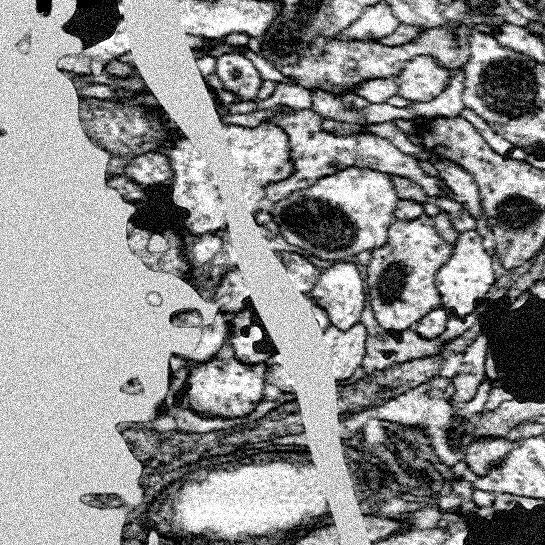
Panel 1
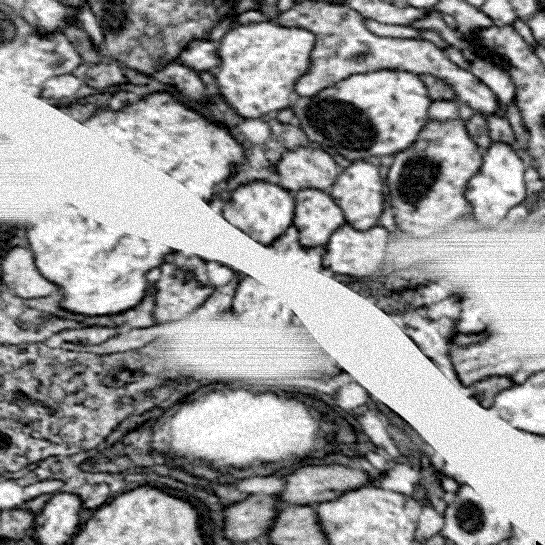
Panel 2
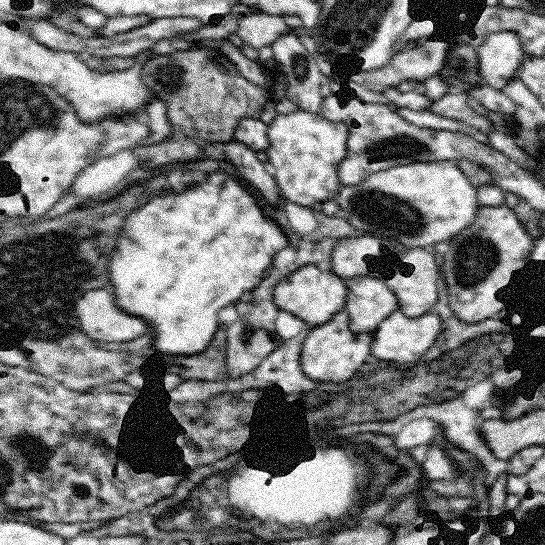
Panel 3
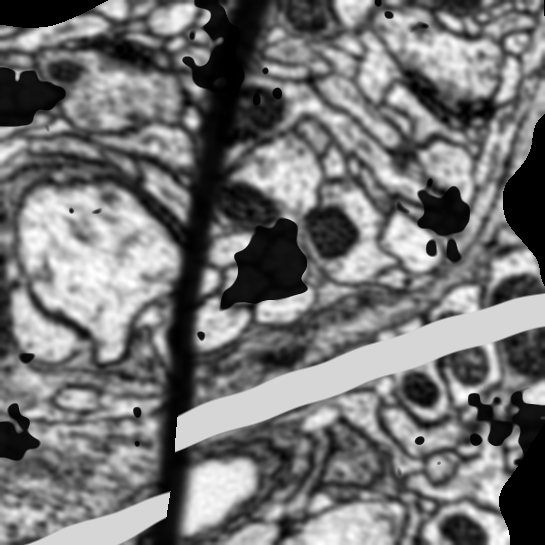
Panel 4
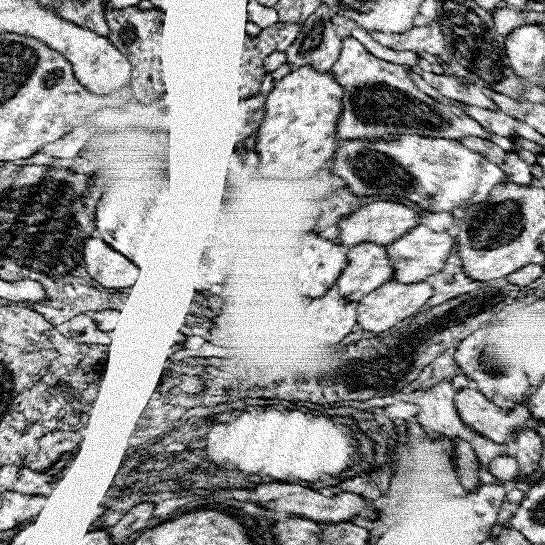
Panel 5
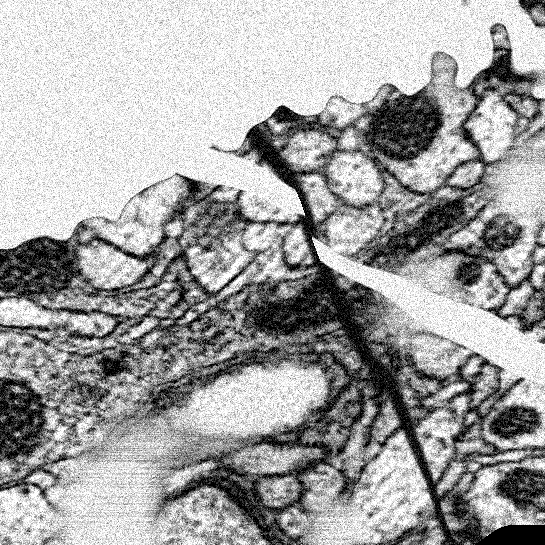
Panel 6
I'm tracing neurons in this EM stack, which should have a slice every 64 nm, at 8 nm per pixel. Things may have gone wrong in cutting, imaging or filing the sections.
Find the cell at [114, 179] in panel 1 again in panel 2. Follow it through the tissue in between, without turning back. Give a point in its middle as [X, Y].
[188, 82]

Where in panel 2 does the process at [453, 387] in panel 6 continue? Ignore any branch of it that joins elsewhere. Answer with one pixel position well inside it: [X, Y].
[543, 407]

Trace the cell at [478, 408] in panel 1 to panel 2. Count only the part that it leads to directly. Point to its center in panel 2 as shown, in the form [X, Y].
[462, 341]

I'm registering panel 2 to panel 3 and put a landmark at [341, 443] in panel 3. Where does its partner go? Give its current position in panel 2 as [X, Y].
[277, 393]

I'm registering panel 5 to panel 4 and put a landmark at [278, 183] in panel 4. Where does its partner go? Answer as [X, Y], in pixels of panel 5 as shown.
[442, 169]

